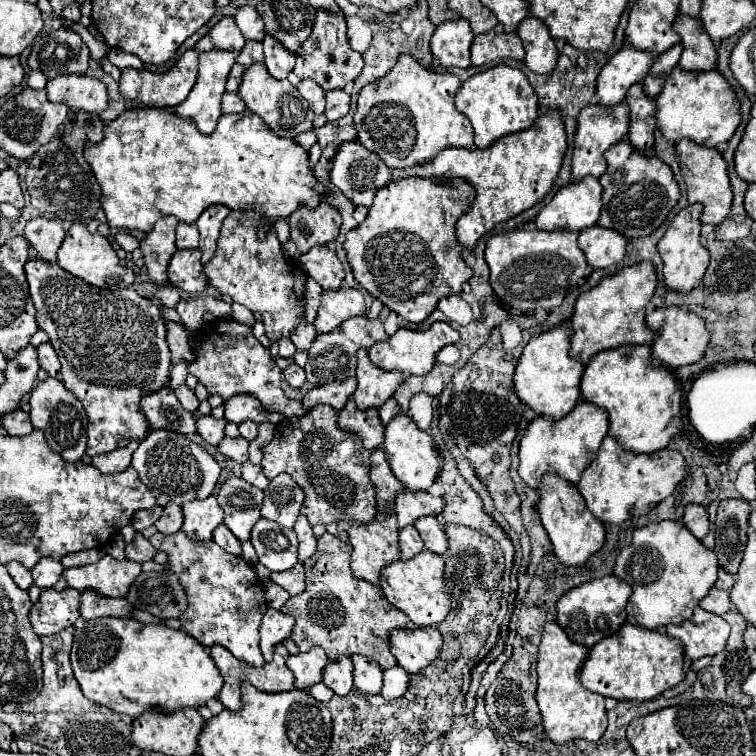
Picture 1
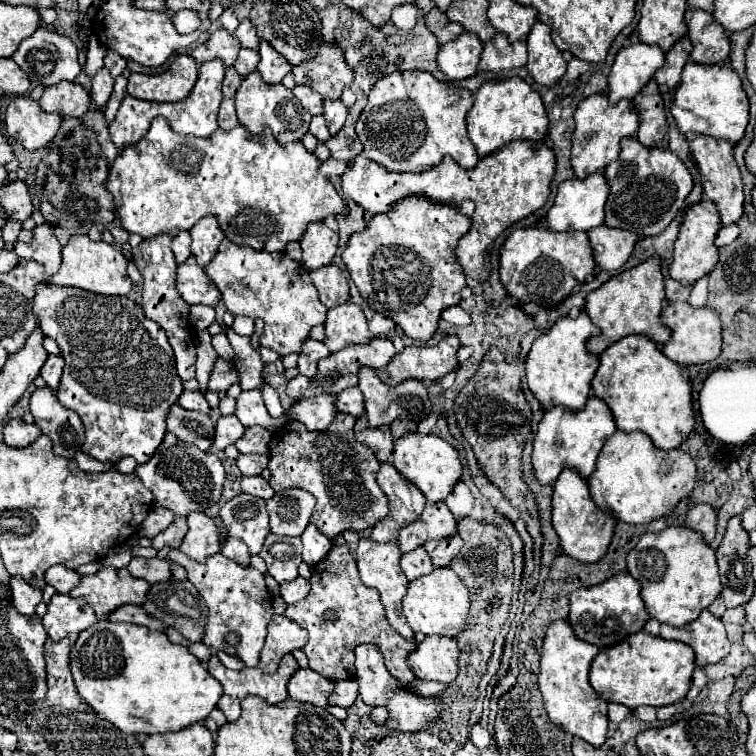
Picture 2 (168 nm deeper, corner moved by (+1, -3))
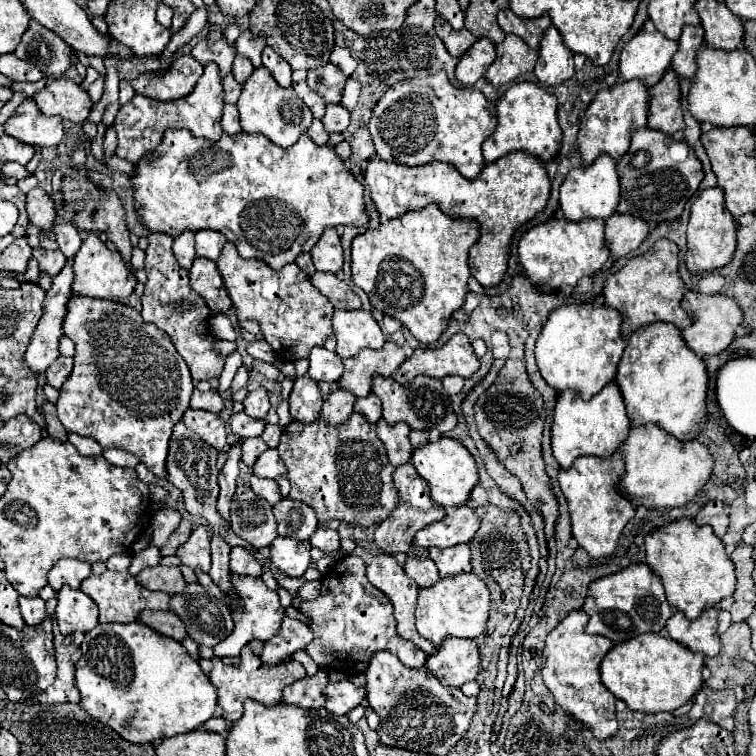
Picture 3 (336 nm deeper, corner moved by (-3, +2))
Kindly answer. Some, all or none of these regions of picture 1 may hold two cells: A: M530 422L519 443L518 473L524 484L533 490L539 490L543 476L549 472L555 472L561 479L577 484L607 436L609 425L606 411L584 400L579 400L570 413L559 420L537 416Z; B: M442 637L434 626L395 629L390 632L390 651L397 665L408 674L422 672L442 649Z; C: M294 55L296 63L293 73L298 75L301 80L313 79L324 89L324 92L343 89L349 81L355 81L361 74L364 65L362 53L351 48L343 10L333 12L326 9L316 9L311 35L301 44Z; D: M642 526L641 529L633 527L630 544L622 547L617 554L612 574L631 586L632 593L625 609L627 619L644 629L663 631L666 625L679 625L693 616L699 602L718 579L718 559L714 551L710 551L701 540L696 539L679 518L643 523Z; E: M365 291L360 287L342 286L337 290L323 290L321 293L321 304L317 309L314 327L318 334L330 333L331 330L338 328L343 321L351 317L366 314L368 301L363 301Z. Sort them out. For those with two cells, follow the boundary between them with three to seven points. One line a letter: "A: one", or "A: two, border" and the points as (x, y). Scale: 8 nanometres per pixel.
A: one
B: one
C: one
D: one
E: one

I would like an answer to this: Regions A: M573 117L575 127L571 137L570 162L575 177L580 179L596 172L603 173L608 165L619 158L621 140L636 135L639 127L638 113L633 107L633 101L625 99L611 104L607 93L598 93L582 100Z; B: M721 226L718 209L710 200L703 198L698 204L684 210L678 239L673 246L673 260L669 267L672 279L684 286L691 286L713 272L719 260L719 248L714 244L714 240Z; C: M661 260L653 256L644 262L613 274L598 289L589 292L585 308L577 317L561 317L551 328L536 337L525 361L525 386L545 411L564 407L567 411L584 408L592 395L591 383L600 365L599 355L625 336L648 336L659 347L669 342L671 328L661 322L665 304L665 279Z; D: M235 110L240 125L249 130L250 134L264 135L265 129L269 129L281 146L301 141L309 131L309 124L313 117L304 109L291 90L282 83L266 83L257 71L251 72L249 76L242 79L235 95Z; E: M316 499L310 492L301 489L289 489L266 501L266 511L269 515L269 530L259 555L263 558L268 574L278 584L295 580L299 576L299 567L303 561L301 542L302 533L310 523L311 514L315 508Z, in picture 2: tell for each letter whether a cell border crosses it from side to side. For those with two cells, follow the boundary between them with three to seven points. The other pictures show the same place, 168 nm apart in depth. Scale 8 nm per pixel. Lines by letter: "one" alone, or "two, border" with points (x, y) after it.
A: one
B: one
C: two, border (584, 310), (584, 313), (597, 325), (599, 331), (587, 340), (586, 347), (598, 355)
D: one
E: two, border (270, 533), (285, 535), (300, 537)

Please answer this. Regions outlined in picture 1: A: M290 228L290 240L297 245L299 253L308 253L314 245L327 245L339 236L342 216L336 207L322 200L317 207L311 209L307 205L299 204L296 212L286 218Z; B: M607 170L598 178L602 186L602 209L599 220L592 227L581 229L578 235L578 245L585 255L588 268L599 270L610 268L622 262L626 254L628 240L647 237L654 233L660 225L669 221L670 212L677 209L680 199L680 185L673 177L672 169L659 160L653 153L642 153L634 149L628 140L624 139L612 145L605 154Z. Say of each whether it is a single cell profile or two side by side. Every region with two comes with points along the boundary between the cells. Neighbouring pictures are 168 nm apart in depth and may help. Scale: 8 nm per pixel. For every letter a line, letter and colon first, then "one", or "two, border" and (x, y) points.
A: one
B: two, border (596, 224), (613, 228), (628, 239)

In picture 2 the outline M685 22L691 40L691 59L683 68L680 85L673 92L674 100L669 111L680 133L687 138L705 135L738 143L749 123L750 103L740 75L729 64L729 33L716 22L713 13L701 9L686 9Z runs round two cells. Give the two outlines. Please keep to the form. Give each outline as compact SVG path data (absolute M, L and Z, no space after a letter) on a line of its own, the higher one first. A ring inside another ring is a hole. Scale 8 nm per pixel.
M689 8L686 9L685 22L691 40L691 61L704 65L729 61L729 33L716 22L713 13Z
M688 61L683 68L680 85L675 88L673 93L674 100L669 111L672 113L681 134L685 134L687 138L691 138L693 135L712 136L714 139L729 140L733 144L742 140L749 123L750 103L743 90L740 75L730 66L729 61L713 65Z

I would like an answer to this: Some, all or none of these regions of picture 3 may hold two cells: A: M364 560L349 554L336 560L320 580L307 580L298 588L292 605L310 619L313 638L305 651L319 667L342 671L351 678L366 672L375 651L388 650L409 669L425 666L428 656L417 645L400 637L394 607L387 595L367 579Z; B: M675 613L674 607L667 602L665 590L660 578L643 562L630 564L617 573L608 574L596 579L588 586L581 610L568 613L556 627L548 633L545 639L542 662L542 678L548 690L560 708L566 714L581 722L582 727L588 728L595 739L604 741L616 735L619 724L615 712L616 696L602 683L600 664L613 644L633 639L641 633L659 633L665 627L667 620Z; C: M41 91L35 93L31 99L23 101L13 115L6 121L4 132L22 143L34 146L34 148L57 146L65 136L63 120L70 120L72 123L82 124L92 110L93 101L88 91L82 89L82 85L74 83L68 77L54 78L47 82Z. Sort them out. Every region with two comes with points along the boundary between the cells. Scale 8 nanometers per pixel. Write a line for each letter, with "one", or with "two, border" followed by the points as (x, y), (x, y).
A: two, border (320, 580), (319, 594), (313, 599), (304, 600), (297, 606)
B: two, border (581, 610), (587, 617), (584, 630), (589, 633), (606, 636), (613, 643)
C: two, border (31, 99), (45, 114), (58, 115), (63, 119)

